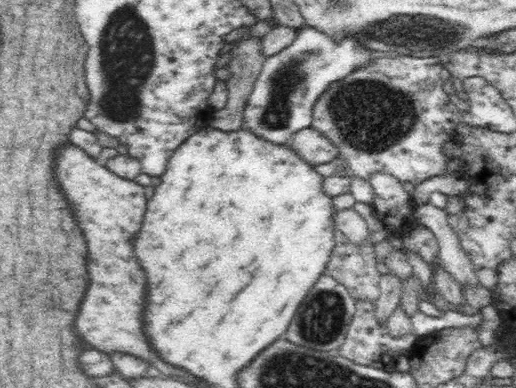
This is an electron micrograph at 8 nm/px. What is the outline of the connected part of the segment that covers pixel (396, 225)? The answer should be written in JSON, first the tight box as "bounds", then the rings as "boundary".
{"bounds":[369,172,418,237],"boundary":[[[374,172],[370,175],[369,182],[375,193],[369,207],[374,217],[384,223],[390,233],[402,237],[413,225],[418,225],[413,217],[415,202],[397,177]]]}

